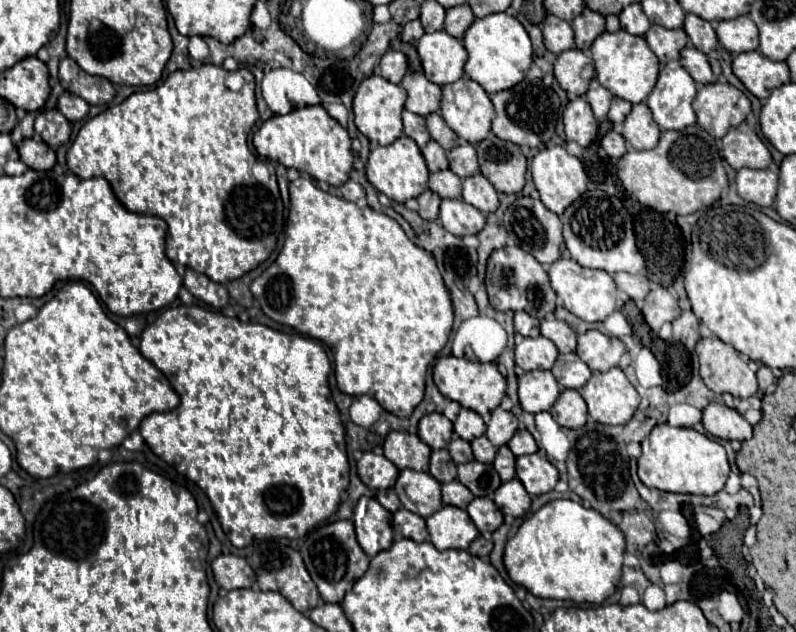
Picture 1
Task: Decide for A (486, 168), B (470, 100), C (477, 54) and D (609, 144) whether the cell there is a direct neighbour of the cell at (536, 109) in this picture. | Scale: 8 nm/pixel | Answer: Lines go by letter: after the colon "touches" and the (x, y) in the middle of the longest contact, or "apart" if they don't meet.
A: touches (506, 141)
B: touches (494, 112)
C: touches (509, 88)
D: apart

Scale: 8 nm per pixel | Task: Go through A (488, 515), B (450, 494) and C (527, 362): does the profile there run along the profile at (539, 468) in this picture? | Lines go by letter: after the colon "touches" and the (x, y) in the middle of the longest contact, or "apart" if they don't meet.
A: apart
B: apart
C: apart

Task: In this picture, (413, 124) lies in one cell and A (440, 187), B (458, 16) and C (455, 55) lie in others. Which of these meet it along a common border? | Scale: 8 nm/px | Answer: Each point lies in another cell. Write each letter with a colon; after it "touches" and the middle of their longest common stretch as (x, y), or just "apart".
A: apart
B: apart
C: apart

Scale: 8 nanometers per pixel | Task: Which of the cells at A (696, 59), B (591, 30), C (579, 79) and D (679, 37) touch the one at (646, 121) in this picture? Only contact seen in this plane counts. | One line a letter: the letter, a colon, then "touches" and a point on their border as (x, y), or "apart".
A: apart
B: apart
C: apart
D: apart

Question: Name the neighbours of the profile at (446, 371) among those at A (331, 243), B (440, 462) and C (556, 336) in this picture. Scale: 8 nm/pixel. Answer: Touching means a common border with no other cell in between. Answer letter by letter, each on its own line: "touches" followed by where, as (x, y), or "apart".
A: touches (436, 358)
B: apart
C: apart

